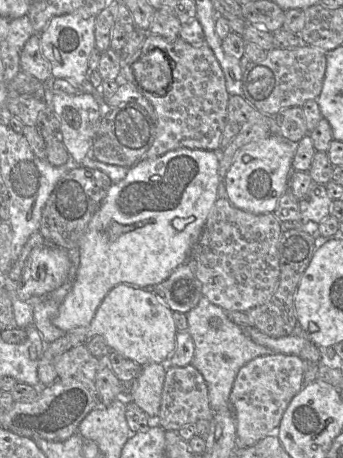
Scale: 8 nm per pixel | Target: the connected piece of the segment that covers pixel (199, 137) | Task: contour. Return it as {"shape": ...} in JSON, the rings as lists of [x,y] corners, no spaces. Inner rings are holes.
{"shape":[[[149,34],[130,59],[121,60],[121,66],[123,64],[132,65],[139,57],[154,49],[163,51],[169,60],[172,71],[172,84],[164,96],[143,92],[156,113],[156,135],[153,144],[145,153],[142,160],[156,159],[170,151],[184,148],[220,152],[220,140],[225,127],[230,95],[226,89],[224,73],[214,52],[205,41],[202,44],[190,44],[180,37],[175,40],[167,40],[159,35]]]}

